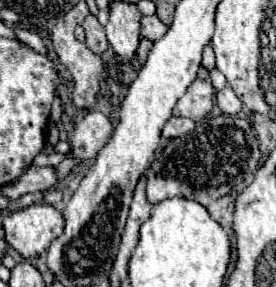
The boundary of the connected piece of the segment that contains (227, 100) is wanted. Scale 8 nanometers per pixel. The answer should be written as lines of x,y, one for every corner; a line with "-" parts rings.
230,86
222,88
222,90
216,94
216,98
218,98
218,106
220,106
220,110
222,110
224,114
234,116
234,114
238,114
238,112
242,110
242,102
240,102
240,98
234,94
234,90
232,90

